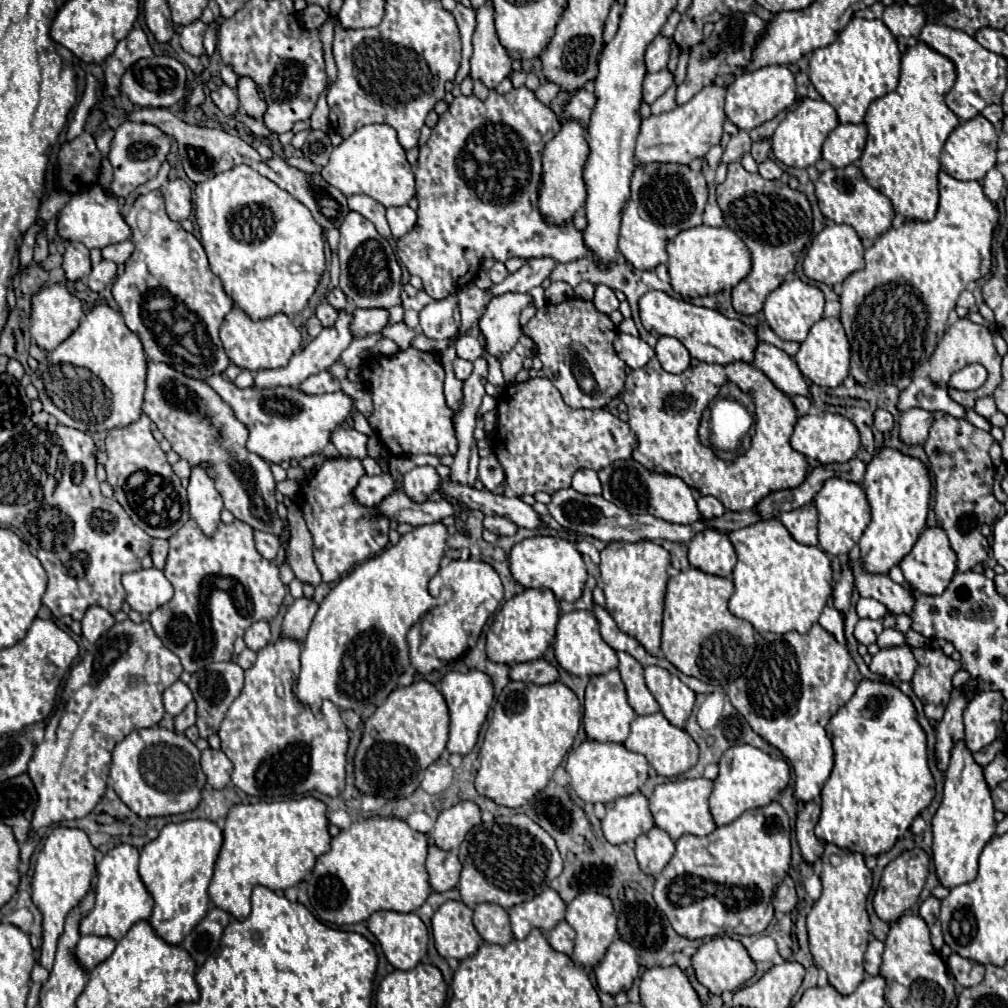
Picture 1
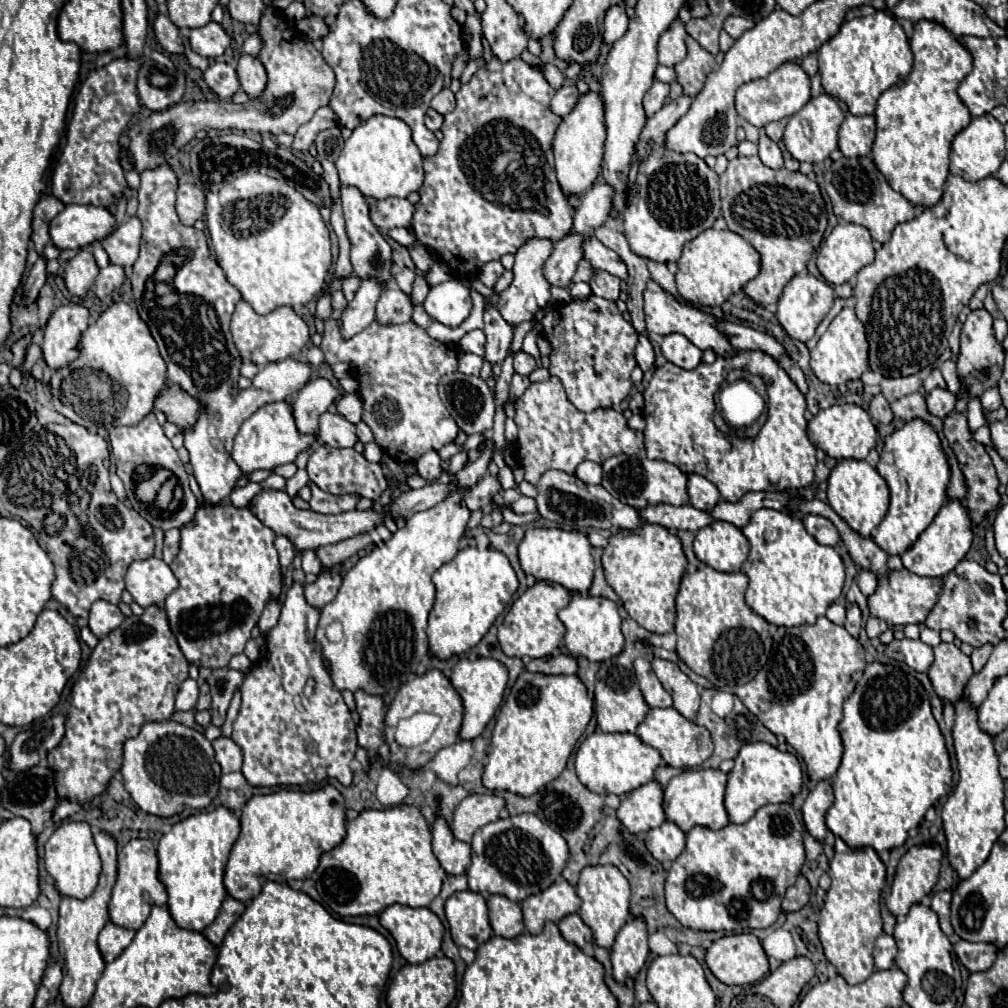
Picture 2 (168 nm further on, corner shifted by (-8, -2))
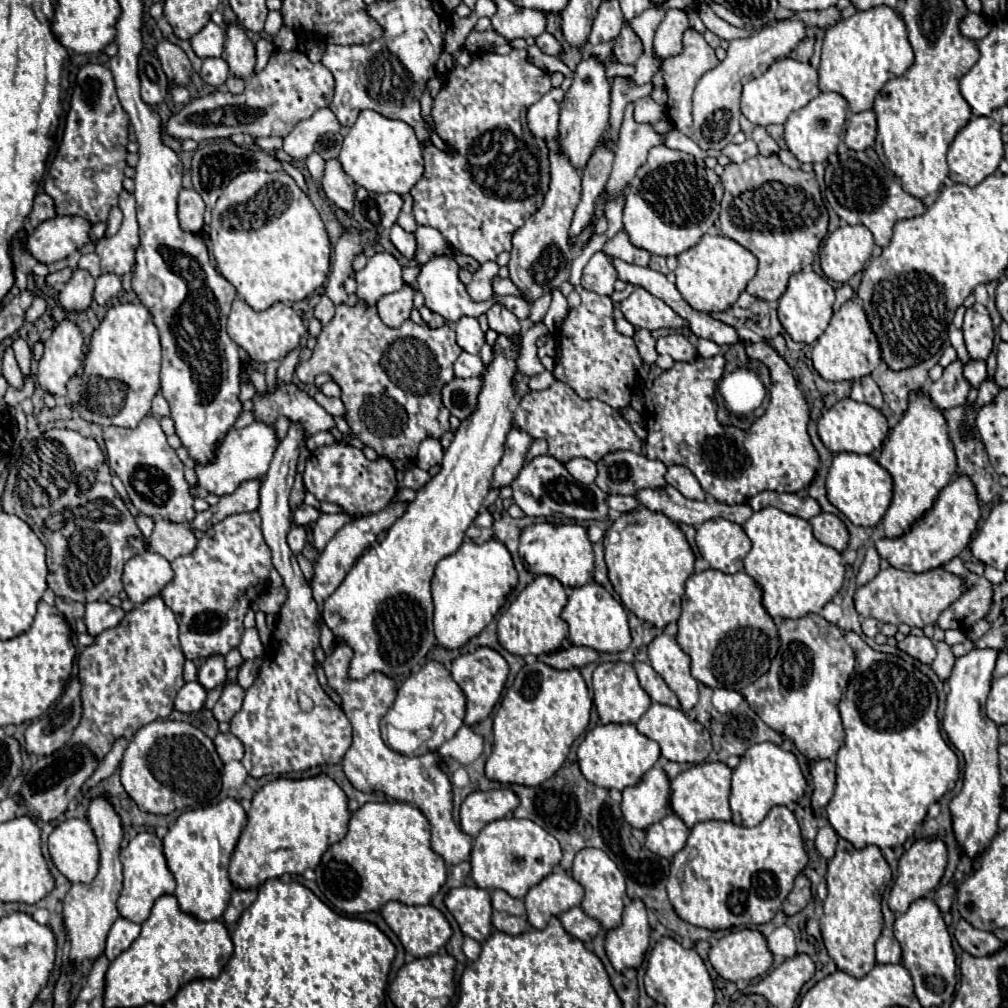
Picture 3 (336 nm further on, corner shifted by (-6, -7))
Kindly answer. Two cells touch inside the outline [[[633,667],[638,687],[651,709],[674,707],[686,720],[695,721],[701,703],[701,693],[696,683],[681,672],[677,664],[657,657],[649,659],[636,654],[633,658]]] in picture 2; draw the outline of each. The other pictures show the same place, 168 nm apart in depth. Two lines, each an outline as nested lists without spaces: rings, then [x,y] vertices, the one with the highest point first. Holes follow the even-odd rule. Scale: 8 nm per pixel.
[[[636,654],[633,658],[634,673],[642,696],[650,708],[673,707],[670,694],[664,690],[651,666],[651,659]]]
[[[659,658],[651,659],[651,666],[664,690],[670,694],[673,707],[686,720],[695,721],[701,703],[701,693],[677,664]]]

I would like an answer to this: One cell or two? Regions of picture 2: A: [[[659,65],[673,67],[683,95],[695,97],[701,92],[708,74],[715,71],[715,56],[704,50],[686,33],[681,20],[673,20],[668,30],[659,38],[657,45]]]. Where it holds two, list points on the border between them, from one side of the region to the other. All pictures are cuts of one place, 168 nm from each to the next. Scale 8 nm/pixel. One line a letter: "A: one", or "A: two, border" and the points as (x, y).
A: two, border (687, 35), (684, 41), (686, 55), (672, 66)

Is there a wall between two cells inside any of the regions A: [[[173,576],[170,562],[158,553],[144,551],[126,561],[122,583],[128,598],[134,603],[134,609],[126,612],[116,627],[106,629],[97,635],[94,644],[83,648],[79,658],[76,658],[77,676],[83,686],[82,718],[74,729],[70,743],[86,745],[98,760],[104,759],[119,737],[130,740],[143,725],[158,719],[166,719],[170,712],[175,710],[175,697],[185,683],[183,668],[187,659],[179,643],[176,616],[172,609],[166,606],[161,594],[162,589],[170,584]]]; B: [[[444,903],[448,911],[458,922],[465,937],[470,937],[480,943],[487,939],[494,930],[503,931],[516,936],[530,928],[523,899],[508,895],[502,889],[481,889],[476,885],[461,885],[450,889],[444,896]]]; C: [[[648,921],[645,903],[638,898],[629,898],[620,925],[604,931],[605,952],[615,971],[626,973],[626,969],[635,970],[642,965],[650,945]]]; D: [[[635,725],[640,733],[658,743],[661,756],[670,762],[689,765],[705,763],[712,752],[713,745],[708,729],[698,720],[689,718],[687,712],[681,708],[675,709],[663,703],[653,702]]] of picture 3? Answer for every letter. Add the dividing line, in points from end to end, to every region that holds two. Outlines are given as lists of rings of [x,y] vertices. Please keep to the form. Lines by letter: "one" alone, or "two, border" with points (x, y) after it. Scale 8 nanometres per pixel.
A: two, border (160, 594), (151, 596), (135, 606)
B: two, border (491, 891), (491, 922), (494, 929)
C: one
D: one

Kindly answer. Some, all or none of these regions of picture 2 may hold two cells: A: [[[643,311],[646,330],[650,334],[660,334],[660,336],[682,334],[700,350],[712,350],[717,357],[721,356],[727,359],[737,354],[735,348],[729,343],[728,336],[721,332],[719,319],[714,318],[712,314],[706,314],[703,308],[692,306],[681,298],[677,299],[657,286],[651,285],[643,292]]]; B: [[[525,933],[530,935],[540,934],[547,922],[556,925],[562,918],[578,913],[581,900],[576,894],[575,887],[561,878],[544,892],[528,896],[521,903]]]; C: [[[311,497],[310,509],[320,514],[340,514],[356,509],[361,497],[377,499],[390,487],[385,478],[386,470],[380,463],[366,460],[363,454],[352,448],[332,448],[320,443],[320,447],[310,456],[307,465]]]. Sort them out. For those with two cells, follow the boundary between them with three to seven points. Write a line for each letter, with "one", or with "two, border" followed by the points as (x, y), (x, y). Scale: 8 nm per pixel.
A: one
B: one
C: two, border (309, 481), (311, 480), (323, 491), (335, 494), (352, 492), (360, 497)

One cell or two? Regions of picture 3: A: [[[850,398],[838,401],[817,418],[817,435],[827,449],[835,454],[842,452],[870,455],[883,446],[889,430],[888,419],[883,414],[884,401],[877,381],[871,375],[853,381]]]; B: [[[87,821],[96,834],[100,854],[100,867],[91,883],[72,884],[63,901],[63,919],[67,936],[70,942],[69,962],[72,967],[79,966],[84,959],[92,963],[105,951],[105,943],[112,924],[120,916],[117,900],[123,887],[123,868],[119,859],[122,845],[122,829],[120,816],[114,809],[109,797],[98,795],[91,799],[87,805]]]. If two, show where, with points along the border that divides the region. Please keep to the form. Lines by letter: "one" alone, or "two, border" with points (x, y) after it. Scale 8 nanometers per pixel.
A: two, border (850, 398), (859, 402), (866, 402), (882, 410)
B: one

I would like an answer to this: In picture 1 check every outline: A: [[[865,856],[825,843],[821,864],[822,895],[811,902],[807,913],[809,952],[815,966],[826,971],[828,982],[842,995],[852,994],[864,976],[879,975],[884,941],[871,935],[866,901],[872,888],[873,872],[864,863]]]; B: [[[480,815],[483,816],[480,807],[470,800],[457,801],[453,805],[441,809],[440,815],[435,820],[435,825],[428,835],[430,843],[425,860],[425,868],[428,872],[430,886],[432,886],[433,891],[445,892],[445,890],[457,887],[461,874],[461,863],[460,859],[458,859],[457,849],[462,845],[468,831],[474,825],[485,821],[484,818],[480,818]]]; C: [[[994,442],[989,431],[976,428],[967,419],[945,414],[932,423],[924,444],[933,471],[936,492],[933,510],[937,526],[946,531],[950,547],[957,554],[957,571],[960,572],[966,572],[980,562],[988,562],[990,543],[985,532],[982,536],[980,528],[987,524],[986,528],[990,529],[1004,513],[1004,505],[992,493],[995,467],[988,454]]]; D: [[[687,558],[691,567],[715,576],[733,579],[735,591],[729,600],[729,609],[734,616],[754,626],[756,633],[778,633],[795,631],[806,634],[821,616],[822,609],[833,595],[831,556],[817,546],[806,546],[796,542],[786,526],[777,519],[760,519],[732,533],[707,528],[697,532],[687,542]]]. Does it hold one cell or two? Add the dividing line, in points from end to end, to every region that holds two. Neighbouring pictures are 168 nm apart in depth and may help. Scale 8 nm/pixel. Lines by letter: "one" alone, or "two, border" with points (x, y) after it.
A: two, border (872, 936), (868, 940), (862, 960), (862, 966), (866, 975)
B: two, border (430, 842), (443, 849), (456, 850)
C: one
D: two, border (727, 533), (736, 555), (736, 561), (730, 574), (731, 577)

